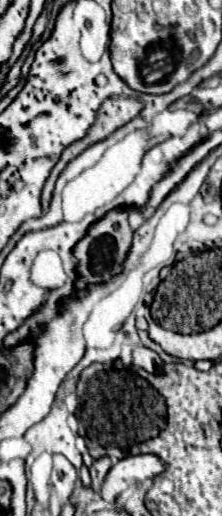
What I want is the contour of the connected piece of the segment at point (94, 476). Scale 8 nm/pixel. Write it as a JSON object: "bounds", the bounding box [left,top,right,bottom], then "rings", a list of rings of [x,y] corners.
{"bounds":[89,457,111,493],"rings":[[[99,457],[99,459],[93,461],[93,465],[89,467],[89,471],[91,471],[91,487],[93,487],[93,491],[99,493],[101,485],[103,485],[103,479],[105,479],[105,475],[107,475],[109,469],[111,469],[111,461],[109,461],[109,457]]]}

